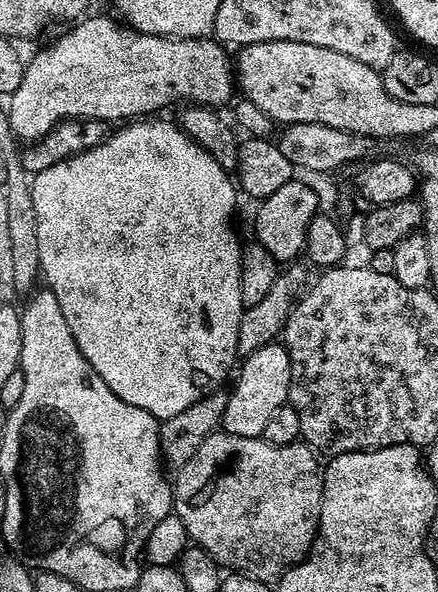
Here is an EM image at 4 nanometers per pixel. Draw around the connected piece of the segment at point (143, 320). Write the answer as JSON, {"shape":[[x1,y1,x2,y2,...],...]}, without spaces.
{"shape":[[151,117,146,121,131,121,110,132,96,147,90,147,65,161,44,171,34,172,31,179,33,210,37,212,37,253,39,269,44,284,57,297,61,313,65,313,65,325,77,341,77,349,89,361,95,371,121,401,145,409,157,420,174,417,184,412,194,402,220,388,227,374,237,363,236,346,238,343,239,318,243,315,245,304,239,293,239,256,241,242,231,228,231,218,235,215,235,195,237,187,228,172,199,143,189,138,182,127,174,122,166,123,163,117]]}

